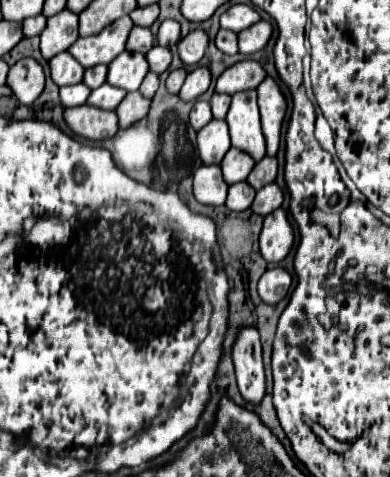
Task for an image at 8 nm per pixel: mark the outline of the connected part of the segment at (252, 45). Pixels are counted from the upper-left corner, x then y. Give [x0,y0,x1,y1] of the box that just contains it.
[237,22,271,54]

